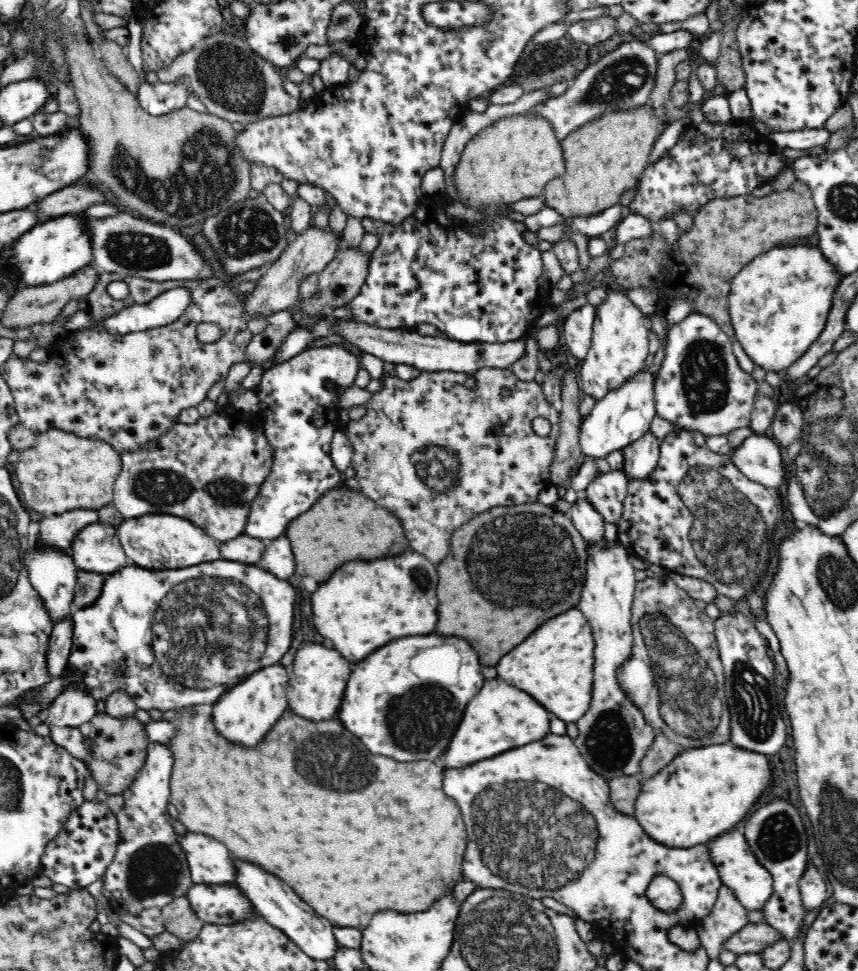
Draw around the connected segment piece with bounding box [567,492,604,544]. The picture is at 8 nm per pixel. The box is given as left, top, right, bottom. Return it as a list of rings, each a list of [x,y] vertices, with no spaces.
[[[578,492],[577,501],[571,505],[571,510],[567,515],[574,523],[577,531],[584,537],[587,544],[596,544],[596,542],[603,540],[603,517],[589,503],[584,492]]]

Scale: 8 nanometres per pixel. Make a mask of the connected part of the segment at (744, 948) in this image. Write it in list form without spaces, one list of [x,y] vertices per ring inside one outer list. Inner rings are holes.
[[[748,923],[724,942],[724,949],[734,955],[760,953],[768,944],[782,940],[780,932],[768,923]]]

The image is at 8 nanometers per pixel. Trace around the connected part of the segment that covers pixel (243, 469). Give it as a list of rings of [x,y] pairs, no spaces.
[[[227,405],[223,409],[217,408],[210,416],[199,417],[193,424],[174,423],[174,426],[171,426],[170,430],[167,430],[143,449],[119,453],[120,458],[122,458],[122,468],[113,486],[113,505],[126,519],[138,518],[146,514],[174,514],[180,516],[180,518],[188,518],[192,524],[204,528],[206,534],[212,536],[214,540],[228,542],[232,538],[238,538],[244,532],[246,523],[248,522],[250,506],[252,506],[252,502],[254,502],[254,498],[256,498],[262,482],[268,478],[268,474],[270,474],[273,466],[274,453],[272,453],[272,445],[268,443],[266,435],[262,433],[259,427],[253,427],[254,423],[249,415],[240,413],[234,406]]]

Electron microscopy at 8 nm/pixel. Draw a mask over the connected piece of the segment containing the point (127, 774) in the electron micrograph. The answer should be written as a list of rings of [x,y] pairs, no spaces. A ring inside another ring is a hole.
[[[97,711],[94,716],[92,716],[92,720],[88,722],[88,725],[84,729],[85,734],[85,742],[90,742],[90,746],[92,751],[88,751],[88,758],[84,758],[84,764],[86,765],[86,768],[88,768],[88,774],[92,775],[93,778],[97,782],[97,788],[100,790],[103,790],[104,792],[111,794],[123,794],[123,792],[136,780],[137,774],[140,772],[140,769],[144,766],[146,757],[147,757],[147,746],[149,745],[149,740],[147,739],[146,733],[145,733],[145,725],[140,723],[138,720],[134,719],[134,714],[132,716],[128,716],[128,718],[112,718],[107,712],[105,711]]]

